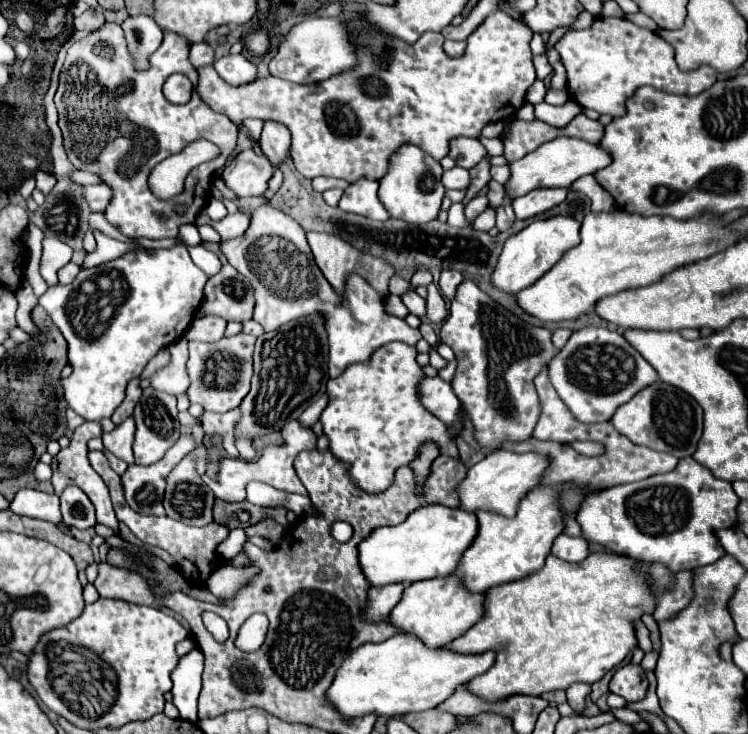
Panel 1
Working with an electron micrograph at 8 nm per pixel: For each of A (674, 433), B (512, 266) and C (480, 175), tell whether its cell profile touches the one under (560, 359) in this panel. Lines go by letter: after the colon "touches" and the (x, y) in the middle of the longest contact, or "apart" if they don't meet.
A: touches (633, 396)
B: apart
C: apart

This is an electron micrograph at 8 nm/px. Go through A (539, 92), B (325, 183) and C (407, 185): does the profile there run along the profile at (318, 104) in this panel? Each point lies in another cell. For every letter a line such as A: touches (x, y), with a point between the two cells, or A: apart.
A: touches (528, 89)
B: touches (333, 177)
C: touches (418, 148)

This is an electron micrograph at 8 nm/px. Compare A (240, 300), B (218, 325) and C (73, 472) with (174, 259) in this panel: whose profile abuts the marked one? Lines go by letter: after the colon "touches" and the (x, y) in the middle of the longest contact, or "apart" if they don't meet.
A: touches (203, 293)
B: touches (188, 327)
C: touches (91, 419)

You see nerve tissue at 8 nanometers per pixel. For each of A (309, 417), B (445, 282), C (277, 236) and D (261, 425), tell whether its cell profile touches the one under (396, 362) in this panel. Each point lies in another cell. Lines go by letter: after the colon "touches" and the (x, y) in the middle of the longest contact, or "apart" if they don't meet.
A: touches (326, 406)
B: apart
C: touches (371, 355)
D: touches (326, 385)

